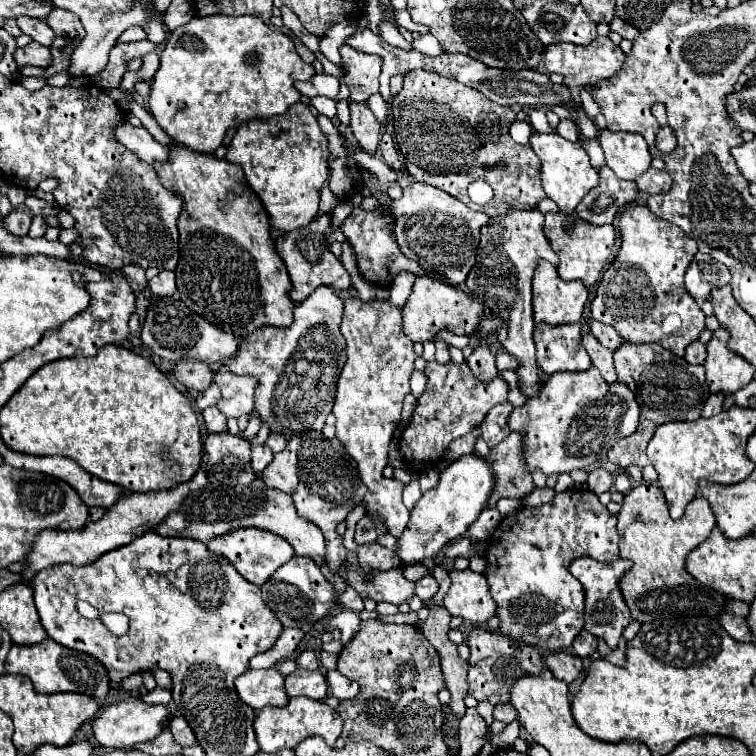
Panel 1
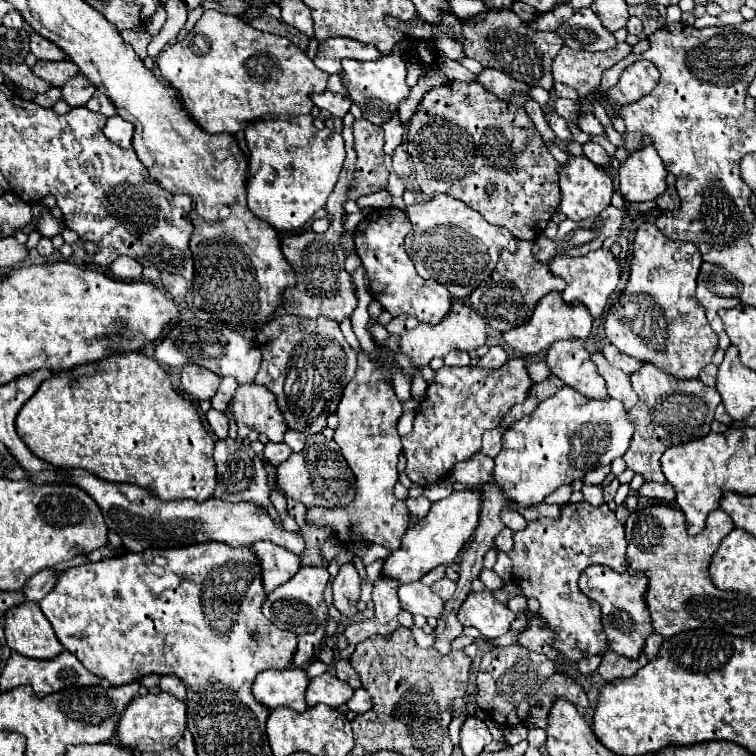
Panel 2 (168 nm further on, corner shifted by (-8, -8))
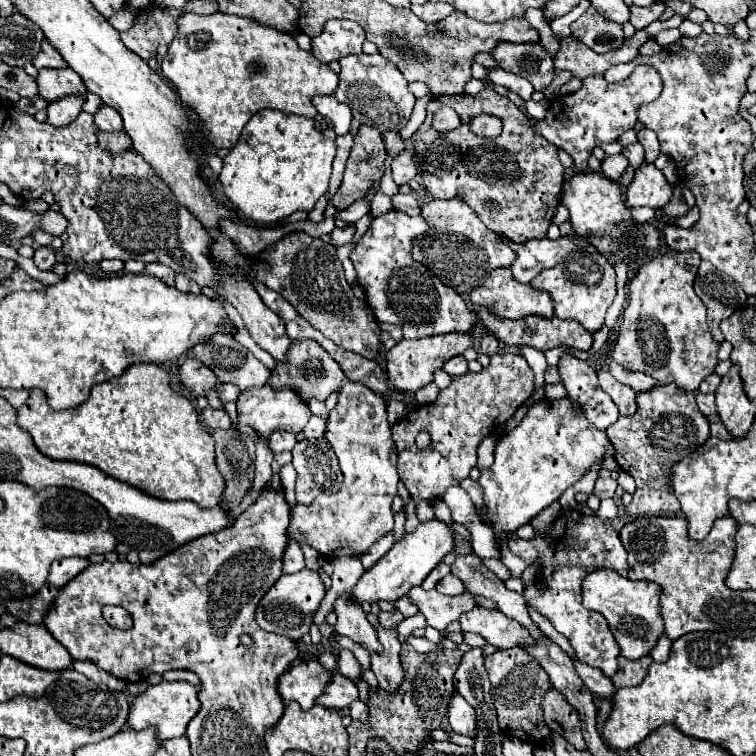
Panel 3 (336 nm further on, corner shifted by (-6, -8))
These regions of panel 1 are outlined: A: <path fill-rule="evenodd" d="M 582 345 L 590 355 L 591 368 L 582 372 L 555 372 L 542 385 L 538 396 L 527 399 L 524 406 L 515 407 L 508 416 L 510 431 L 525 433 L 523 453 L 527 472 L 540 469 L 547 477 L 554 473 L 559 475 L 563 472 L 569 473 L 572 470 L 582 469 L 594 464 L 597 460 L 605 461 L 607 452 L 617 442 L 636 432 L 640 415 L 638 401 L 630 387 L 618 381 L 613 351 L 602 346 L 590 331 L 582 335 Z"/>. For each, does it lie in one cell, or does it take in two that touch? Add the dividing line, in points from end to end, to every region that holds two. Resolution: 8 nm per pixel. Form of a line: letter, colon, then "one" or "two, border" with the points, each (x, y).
A: two, border (592, 366), (610, 383), (617, 381)

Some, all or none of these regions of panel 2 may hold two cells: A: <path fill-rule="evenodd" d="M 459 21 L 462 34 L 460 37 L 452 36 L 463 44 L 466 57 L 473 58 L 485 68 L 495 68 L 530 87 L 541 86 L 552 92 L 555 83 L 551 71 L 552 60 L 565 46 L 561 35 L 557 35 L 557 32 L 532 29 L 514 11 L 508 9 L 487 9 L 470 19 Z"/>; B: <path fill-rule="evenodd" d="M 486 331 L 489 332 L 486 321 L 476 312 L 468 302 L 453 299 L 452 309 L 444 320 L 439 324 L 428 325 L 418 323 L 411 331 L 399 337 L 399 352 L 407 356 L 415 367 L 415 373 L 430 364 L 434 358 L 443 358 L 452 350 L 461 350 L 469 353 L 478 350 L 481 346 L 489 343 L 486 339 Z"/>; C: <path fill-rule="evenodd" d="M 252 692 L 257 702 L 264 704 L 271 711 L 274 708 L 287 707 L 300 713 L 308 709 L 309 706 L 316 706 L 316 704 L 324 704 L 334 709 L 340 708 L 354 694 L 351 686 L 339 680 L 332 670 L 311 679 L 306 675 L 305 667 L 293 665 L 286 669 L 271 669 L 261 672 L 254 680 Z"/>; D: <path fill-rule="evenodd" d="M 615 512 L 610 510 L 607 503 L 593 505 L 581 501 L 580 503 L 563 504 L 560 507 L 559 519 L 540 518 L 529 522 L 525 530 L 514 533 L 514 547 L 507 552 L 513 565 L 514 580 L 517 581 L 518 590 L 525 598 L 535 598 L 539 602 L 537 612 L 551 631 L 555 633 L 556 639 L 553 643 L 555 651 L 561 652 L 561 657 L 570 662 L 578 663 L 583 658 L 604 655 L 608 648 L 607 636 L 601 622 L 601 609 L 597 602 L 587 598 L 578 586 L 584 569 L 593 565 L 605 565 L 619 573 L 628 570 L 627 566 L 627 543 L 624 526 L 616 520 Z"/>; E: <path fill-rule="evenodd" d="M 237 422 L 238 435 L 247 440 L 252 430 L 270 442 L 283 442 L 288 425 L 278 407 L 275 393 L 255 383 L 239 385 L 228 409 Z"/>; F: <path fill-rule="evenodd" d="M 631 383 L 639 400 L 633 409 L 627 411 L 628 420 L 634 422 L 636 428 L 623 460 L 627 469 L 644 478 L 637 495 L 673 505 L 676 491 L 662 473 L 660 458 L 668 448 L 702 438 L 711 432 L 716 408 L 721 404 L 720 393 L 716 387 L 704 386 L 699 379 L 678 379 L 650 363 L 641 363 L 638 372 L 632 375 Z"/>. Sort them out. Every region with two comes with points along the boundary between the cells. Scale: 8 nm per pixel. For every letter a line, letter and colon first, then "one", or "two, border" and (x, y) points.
A: one
B: one
C: two, border (311, 679), (305, 691), (305, 699), (308, 706)
D: one
E: one
F: one

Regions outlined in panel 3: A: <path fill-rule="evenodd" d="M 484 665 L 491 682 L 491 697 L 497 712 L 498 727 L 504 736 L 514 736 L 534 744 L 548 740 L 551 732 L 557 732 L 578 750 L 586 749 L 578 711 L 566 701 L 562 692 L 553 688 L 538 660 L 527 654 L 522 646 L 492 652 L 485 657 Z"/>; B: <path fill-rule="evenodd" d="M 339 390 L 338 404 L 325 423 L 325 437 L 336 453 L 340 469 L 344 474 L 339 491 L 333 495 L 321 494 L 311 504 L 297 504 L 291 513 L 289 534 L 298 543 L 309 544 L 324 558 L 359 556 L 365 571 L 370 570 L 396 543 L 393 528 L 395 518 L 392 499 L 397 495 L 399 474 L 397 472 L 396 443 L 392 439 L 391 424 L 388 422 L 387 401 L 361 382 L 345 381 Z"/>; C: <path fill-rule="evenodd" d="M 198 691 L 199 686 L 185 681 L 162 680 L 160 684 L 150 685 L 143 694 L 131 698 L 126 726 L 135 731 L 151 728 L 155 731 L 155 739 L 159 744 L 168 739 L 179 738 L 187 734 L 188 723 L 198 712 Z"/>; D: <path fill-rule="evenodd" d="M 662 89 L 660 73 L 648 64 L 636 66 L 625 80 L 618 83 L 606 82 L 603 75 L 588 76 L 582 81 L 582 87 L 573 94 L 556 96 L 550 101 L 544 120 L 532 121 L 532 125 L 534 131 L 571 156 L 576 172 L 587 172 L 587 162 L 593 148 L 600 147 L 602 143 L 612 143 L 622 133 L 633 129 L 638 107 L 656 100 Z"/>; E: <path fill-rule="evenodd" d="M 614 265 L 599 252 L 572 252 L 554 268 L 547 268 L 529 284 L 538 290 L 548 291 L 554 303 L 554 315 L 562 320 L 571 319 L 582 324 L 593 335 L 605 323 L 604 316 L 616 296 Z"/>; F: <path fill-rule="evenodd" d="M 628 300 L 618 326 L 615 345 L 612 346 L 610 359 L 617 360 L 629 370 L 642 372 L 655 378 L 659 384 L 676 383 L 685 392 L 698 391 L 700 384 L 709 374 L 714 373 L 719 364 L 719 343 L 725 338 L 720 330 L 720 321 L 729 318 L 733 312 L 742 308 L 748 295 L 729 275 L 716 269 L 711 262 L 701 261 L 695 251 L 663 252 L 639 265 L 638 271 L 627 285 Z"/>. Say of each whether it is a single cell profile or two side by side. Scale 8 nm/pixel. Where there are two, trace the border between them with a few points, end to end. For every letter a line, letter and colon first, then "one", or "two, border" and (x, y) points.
A: two, border (552, 687), (540, 699), (543, 721), (551, 731)
B: two, border (392, 531), (386, 532), (367, 550), (358, 555)
C: one
D: one
E: one
F: two, border (701, 261), (693, 279), (693, 292), (705, 306), (707, 328), (711, 336), (719, 342)

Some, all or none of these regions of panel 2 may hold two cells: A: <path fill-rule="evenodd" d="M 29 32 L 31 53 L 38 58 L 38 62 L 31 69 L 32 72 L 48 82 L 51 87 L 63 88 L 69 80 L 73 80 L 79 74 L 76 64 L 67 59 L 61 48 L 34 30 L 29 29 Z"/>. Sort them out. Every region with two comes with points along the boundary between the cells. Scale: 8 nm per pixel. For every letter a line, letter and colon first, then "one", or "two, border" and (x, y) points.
A: two, border (66, 59), (62, 61), (40, 59), (38, 61)

